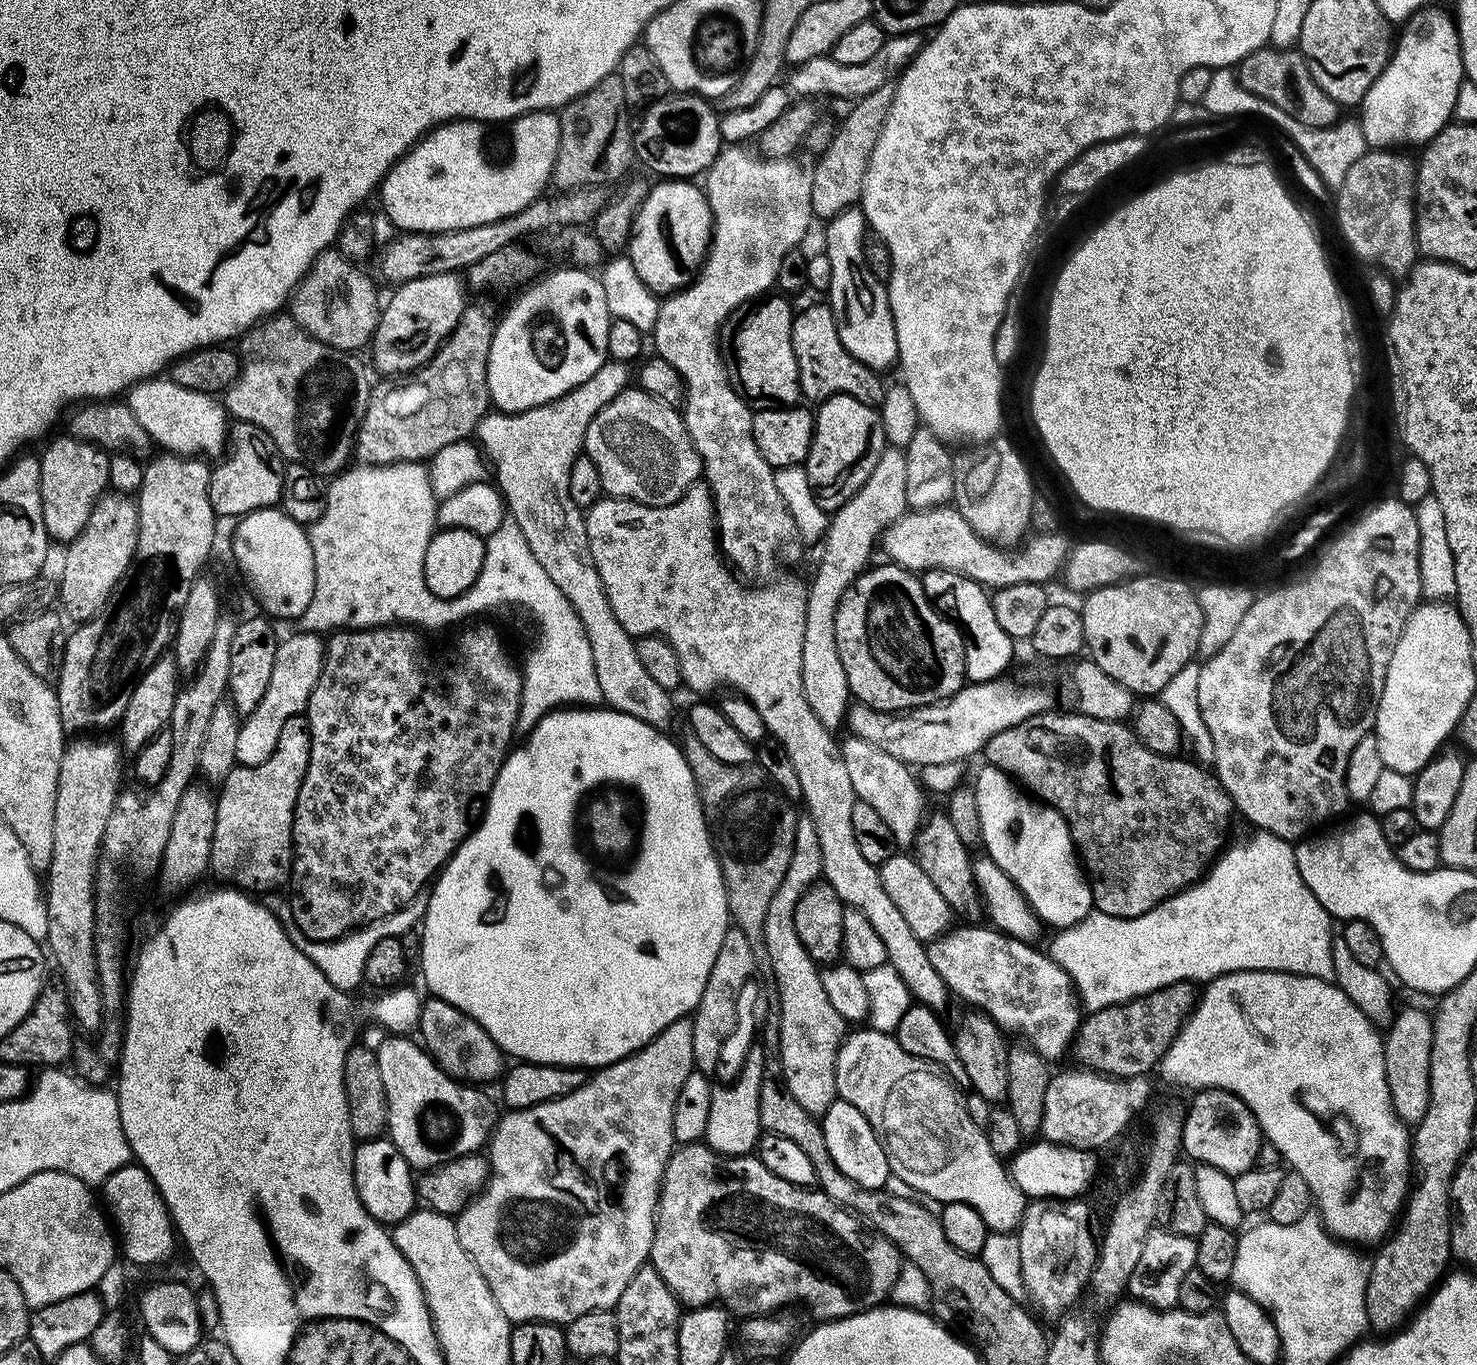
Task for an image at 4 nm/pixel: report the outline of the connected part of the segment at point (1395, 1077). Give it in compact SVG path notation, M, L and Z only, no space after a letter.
M1406 1008L1400 1013L1397 1011L1388 1026L1388 1033L1385 1031L1382 1039L1390 1102L1403 1124L1415 1126L1426 1114L1426 1106L1430 1102L1430 1050L1434 1038L1432 1018L1420 1008Z

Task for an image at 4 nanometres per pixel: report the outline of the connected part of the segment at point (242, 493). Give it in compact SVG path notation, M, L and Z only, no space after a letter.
M250 422L233 423L228 433L226 455L220 462L217 468L211 469L212 477L208 483L210 506L215 510L217 517L239 518L254 510L280 504L286 464L278 446L274 446L274 438L270 438L266 430Z

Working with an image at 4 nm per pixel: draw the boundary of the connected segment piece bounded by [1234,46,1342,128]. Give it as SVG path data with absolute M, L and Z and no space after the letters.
M1271 46L1259 48L1251 52L1245 60L1235 65L1234 73L1237 82L1246 91L1258 98L1265 99L1266 102L1273 103L1274 106L1278 106L1283 115L1293 116L1298 122L1302 122L1303 126L1310 128L1330 127L1341 119L1341 105L1336 104L1334 98L1330 98L1330 94L1326 94L1326 90L1322 90L1322 86L1318 86L1318 82L1314 82L1314 74L1310 74L1304 57L1300 55L1299 51L1273 48Z

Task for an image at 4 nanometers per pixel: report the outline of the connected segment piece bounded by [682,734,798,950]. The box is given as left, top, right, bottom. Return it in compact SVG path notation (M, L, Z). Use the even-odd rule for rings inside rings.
M691 734L682 740L682 751L686 762L692 768L692 777L696 783L696 792L700 796L700 805L704 811L704 820L708 823L708 835L712 838L712 847L716 850L716 861L720 864L720 873L724 876L724 889L728 895L728 914L731 923L746 934L750 946L757 950L764 947L764 923L766 910L770 910L770 900L782 886L782 878L786 878L786 870L790 866L790 854L794 854L794 838L796 837L796 821L793 801L787 800L776 788L772 780L760 765L727 764L718 762L702 742Z

